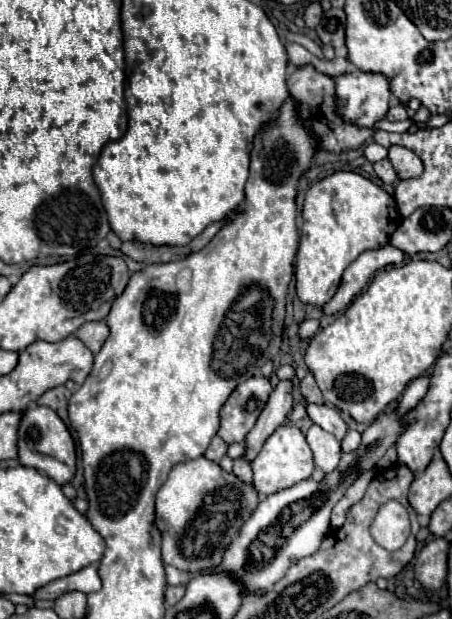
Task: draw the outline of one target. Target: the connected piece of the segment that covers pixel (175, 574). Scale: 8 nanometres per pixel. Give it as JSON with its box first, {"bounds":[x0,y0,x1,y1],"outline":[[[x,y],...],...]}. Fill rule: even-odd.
{"bounds":[166,565,194,585],"outline":[[[166,565],[166,581],[170,585],[182,585],[182,583],[188,583],[188,579],[192,579],[194,575],[192,573],[184,573],[184,571],[178,571],[176,567],[172,565]]]}

